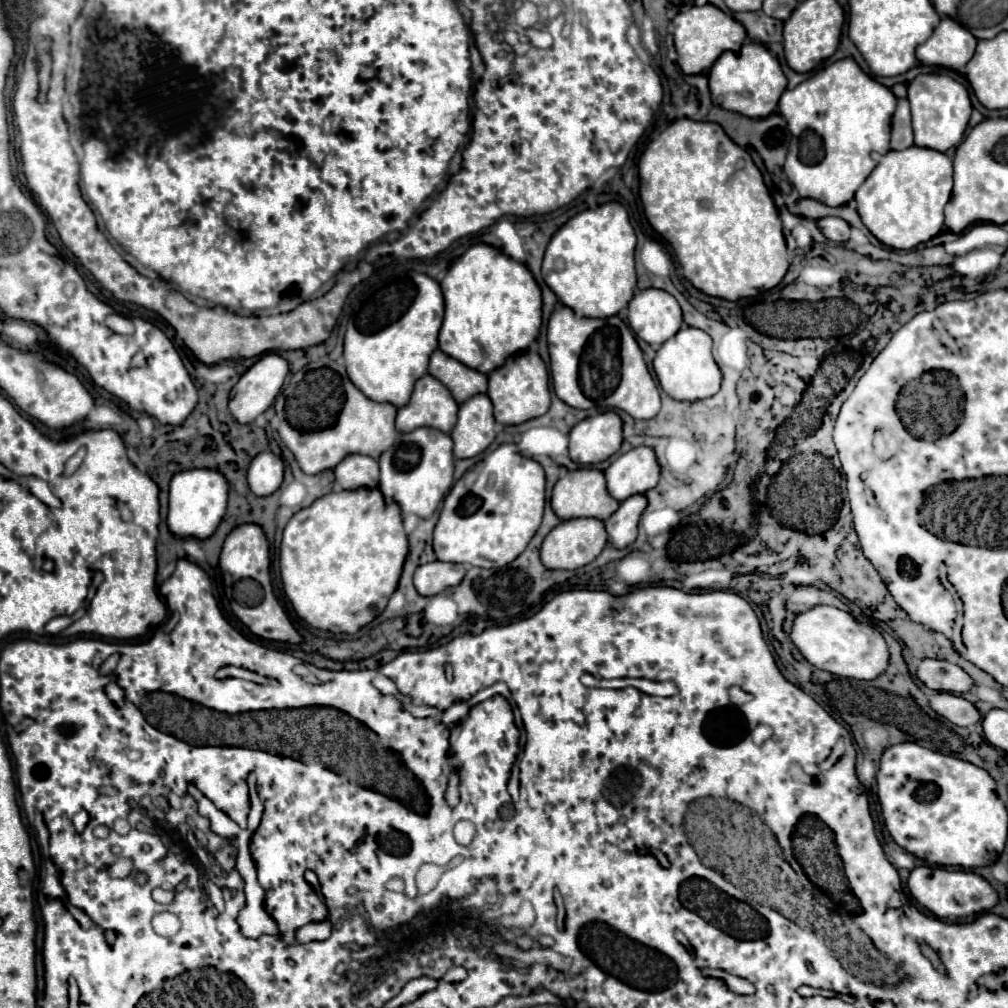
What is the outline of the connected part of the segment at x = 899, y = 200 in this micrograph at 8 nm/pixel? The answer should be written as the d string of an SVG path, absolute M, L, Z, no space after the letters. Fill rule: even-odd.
M929 148L887 152L855 194L857 212L869 232L889 248L911 250L943 230L943 208L951 198L953 162Z

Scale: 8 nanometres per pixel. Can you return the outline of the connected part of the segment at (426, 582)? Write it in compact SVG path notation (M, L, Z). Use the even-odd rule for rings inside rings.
M435 560L417 568L413 576L413 584L421 596L435 596L445 592L447 588L459 586L463 576L465 576L463 564Z

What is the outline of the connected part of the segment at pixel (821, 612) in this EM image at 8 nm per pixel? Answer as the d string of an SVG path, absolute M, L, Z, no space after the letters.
M815 606L803 614L797 614L791 628L791 642L815 668L843 678L877 678L889 662L889 650L883 636L869 624L857 622L849 612L833 606Z

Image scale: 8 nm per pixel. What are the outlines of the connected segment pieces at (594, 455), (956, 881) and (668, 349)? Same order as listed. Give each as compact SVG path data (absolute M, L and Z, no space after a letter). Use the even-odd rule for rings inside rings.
M601 412L581 420L569 434L569 458L577 464L597 464L613 456L623 442L621 418Z
M921 866L911 872L907 886L913 898L923 908L933 912L937 918L965 918L965 916L981 914L981 912L991 910L999 902L999 894L983 876L975 872L965 872L965 870L945 870L945 868Z
M687 324L681 326L675 338L669 338L659 350L653 360L655 376L661 388L673 400L703 400L719 392L721 386L721 372L711 356L711 336L699 328L691 328Z

